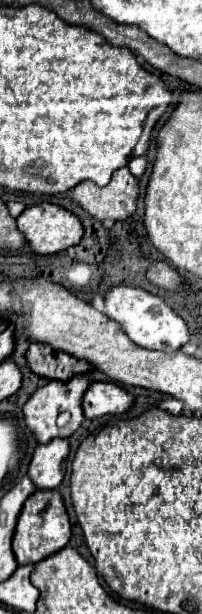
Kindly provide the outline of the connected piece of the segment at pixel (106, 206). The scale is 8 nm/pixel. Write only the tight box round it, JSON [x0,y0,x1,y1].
[72,167,138,221]

